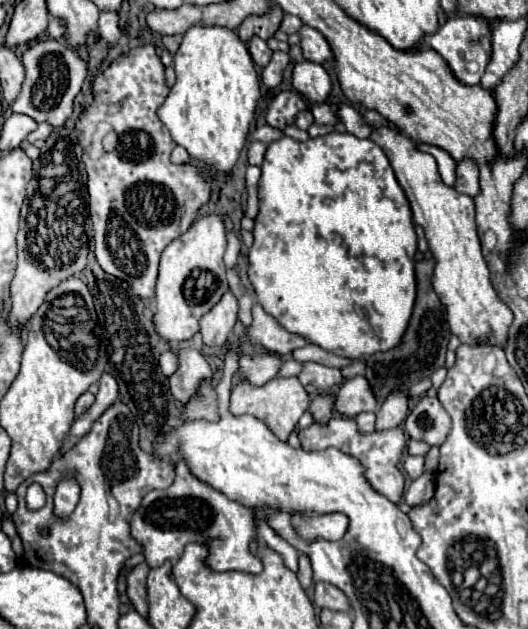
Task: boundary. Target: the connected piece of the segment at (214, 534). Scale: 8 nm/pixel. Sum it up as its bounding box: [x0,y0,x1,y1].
[132,460,262,574]

